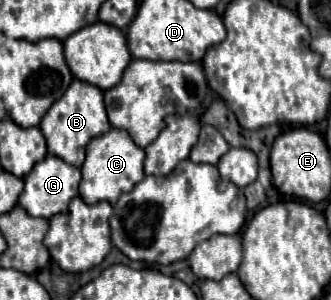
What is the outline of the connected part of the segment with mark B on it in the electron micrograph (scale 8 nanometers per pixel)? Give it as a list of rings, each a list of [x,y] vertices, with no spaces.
[[[74,79],[70,83],[70,87],[66,89],[66,93],[58,101],[54,101],[52,107],[48,109],[48,113],[42,117],[40,129],[46,137],[50,155],[56,155],[56,157],[68,161],[70,165],[80,167],[84,163],[84,153],[86,153],[88,141],[110,129],[110,121],[108,121],[106,109],[104,109],[102,91],[86,81]]]

